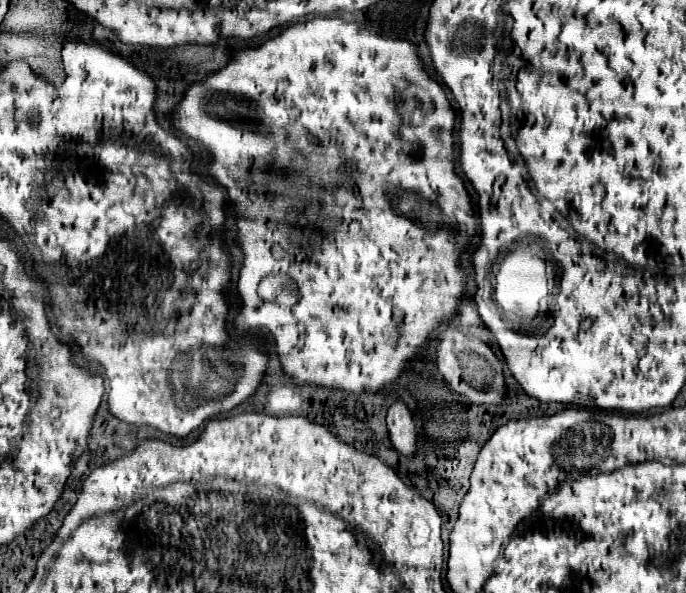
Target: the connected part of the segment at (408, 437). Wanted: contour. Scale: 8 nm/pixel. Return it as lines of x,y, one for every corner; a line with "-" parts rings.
398,400
388,408
386,414
386,424
390,432
390,440
398,452
404,456
414,456
416,454
416,430
414,430
414,418
408,406

